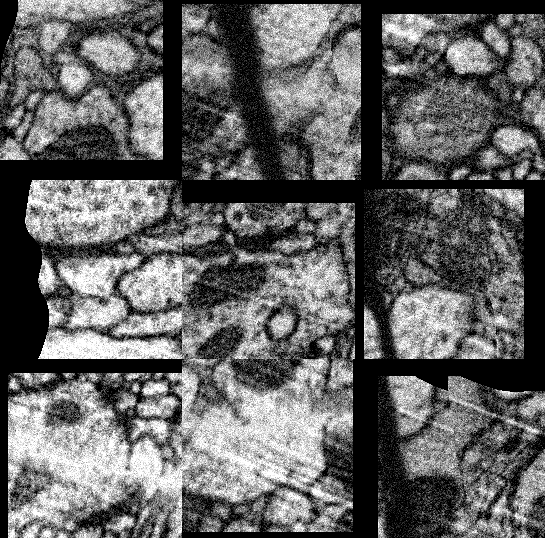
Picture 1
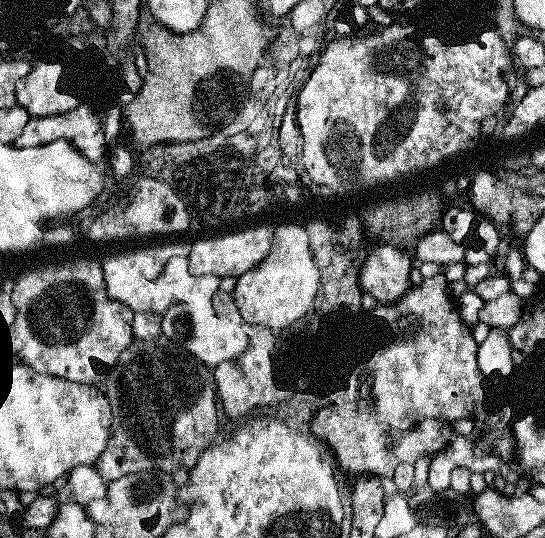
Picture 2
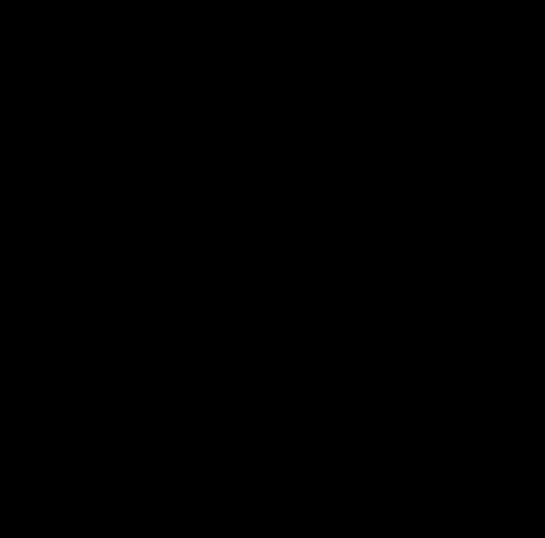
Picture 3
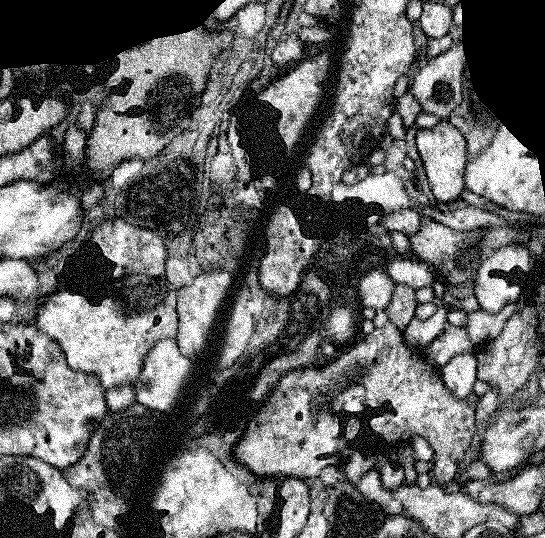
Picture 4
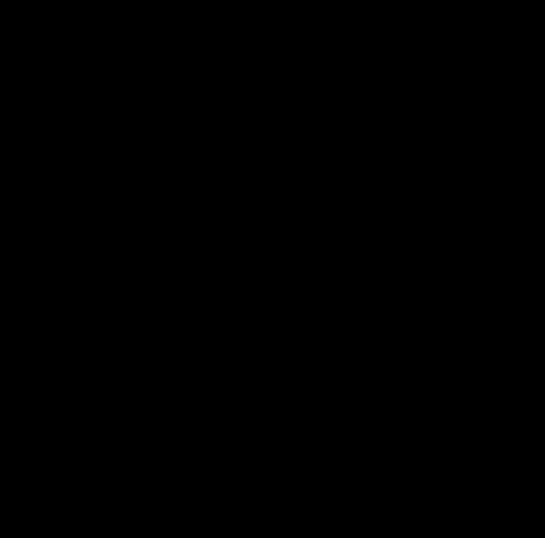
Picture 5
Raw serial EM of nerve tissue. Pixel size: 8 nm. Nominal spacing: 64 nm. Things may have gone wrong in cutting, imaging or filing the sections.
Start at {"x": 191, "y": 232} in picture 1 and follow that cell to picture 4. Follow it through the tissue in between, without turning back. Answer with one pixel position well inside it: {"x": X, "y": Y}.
{"x": 290, "y": 49}

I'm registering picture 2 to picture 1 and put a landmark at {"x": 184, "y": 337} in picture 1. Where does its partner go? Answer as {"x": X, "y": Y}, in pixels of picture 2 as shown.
{"x": 361, "y": 122}

